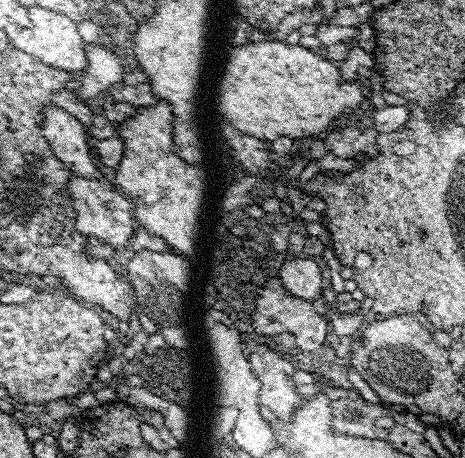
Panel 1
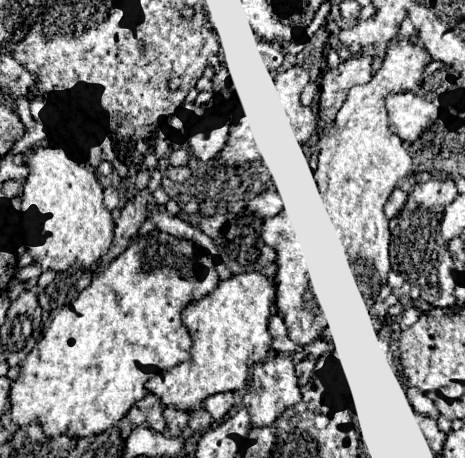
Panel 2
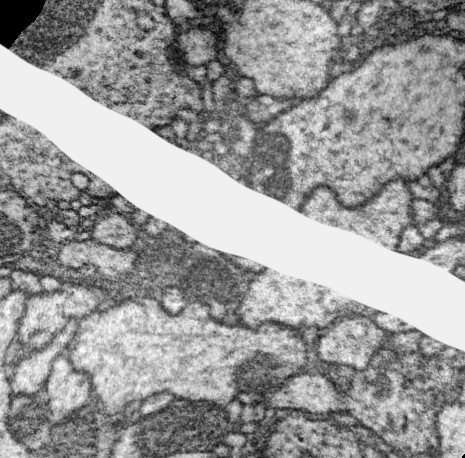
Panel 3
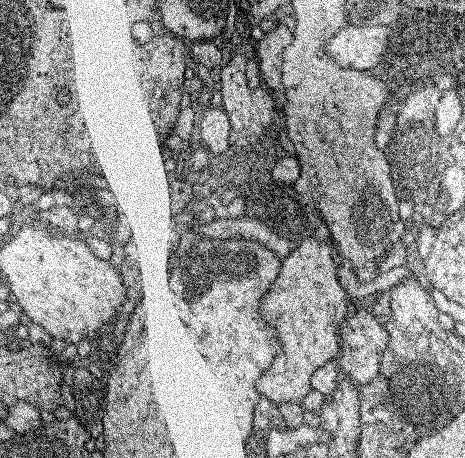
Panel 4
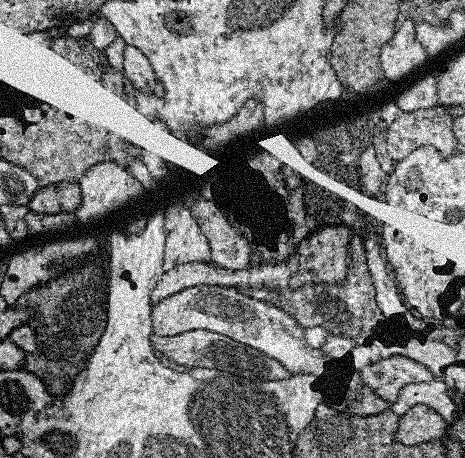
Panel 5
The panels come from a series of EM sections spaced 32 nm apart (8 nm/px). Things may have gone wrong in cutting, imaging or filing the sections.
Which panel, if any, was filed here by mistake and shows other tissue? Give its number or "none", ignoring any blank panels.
5

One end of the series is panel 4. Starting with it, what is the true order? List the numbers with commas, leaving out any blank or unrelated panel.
4, 2, 1, 3

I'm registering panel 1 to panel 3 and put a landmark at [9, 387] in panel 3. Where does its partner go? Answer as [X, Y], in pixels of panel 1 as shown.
[260, 454]

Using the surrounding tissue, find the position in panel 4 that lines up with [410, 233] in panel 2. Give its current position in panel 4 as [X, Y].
[409, 151]

